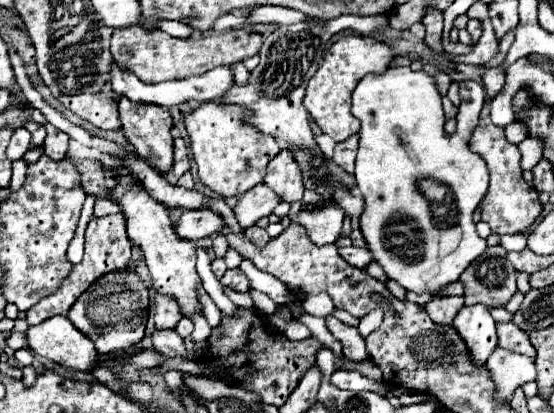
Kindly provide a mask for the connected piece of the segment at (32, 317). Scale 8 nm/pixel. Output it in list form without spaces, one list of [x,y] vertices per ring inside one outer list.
[[[110,214],[104,218],[92,218],[88,228],[86,228],[86,246],[84,246],[84,258],[80,264],[76,264],[70,272],[70,276],[66,276],[66,280],[62,280],[60,288],[42,298],[34,308],[28,310],[28,324],[40,324],[52,316],[66,316],[66,312],[70,310],[70,306],[74,304],[74,300],[102,274],[106,272],[120,272],[122,268],[128,268],[130,262],[130,250],[132,250],[132,242],[126,236],[126,220],[122,214]]]

